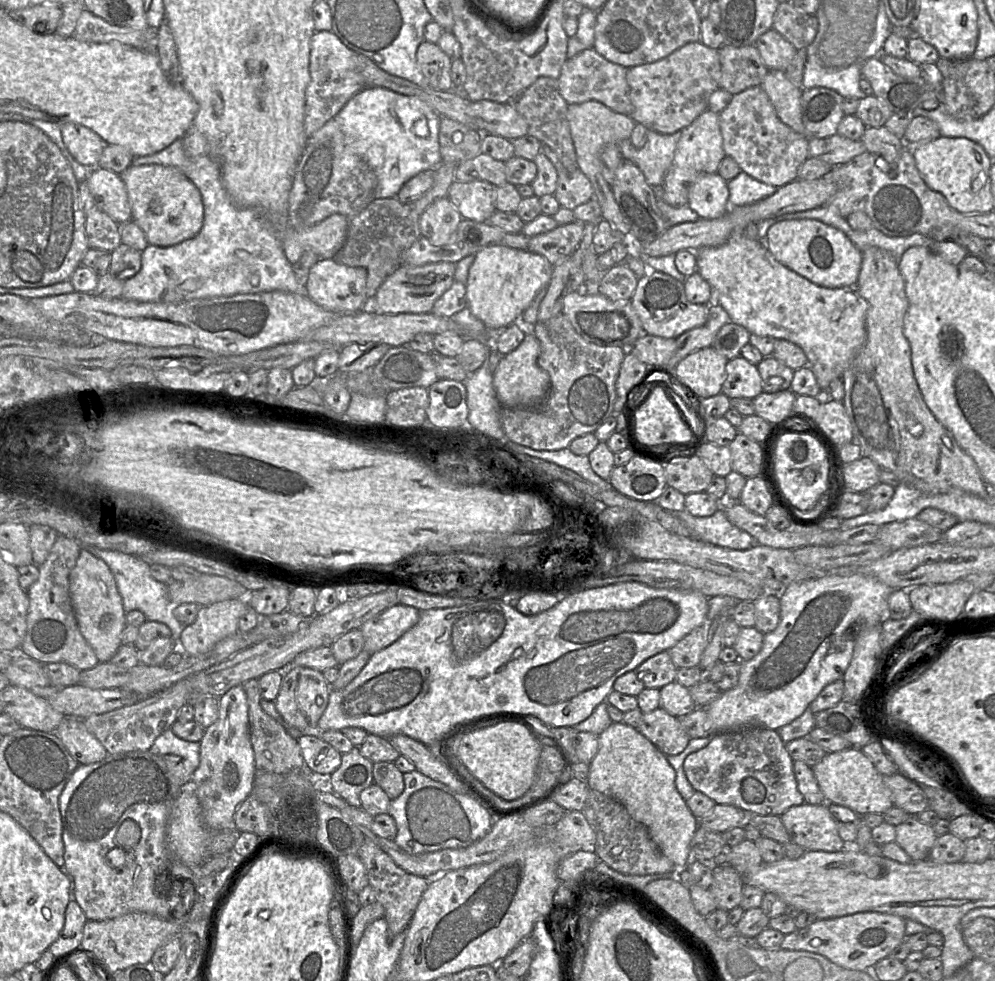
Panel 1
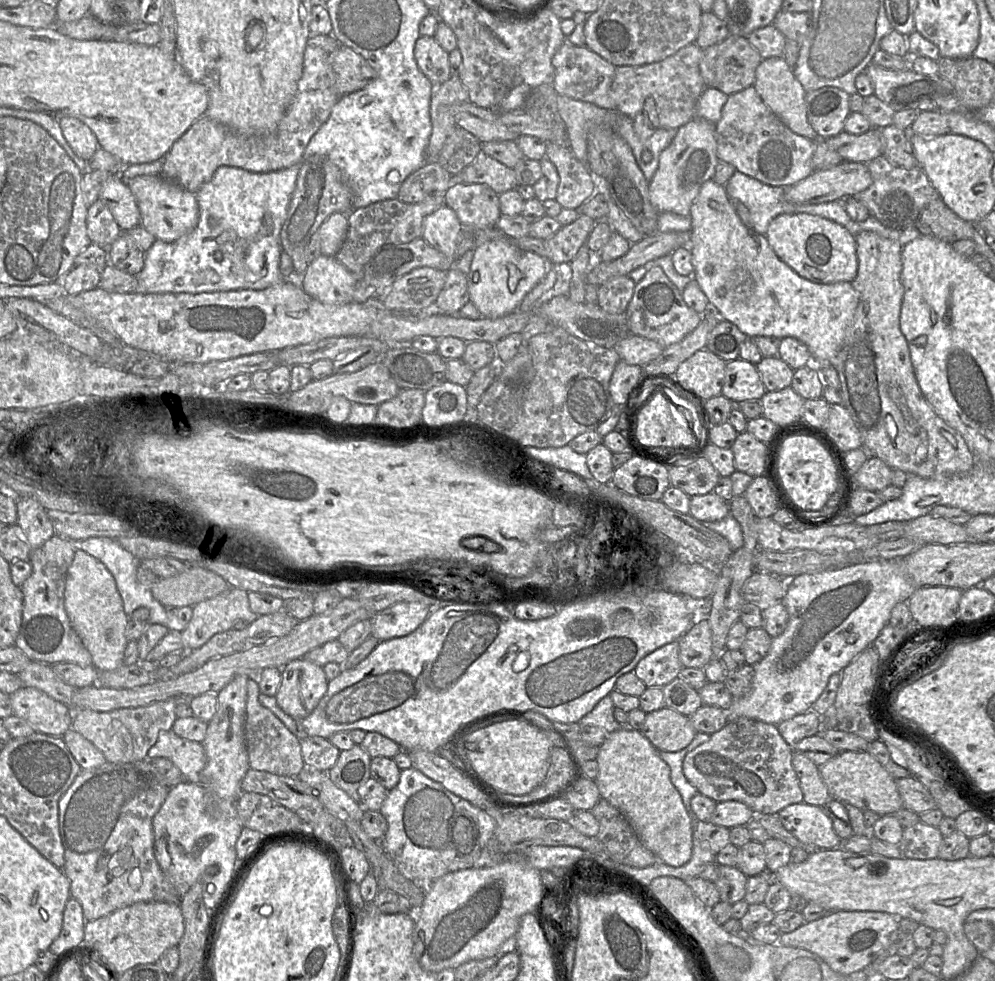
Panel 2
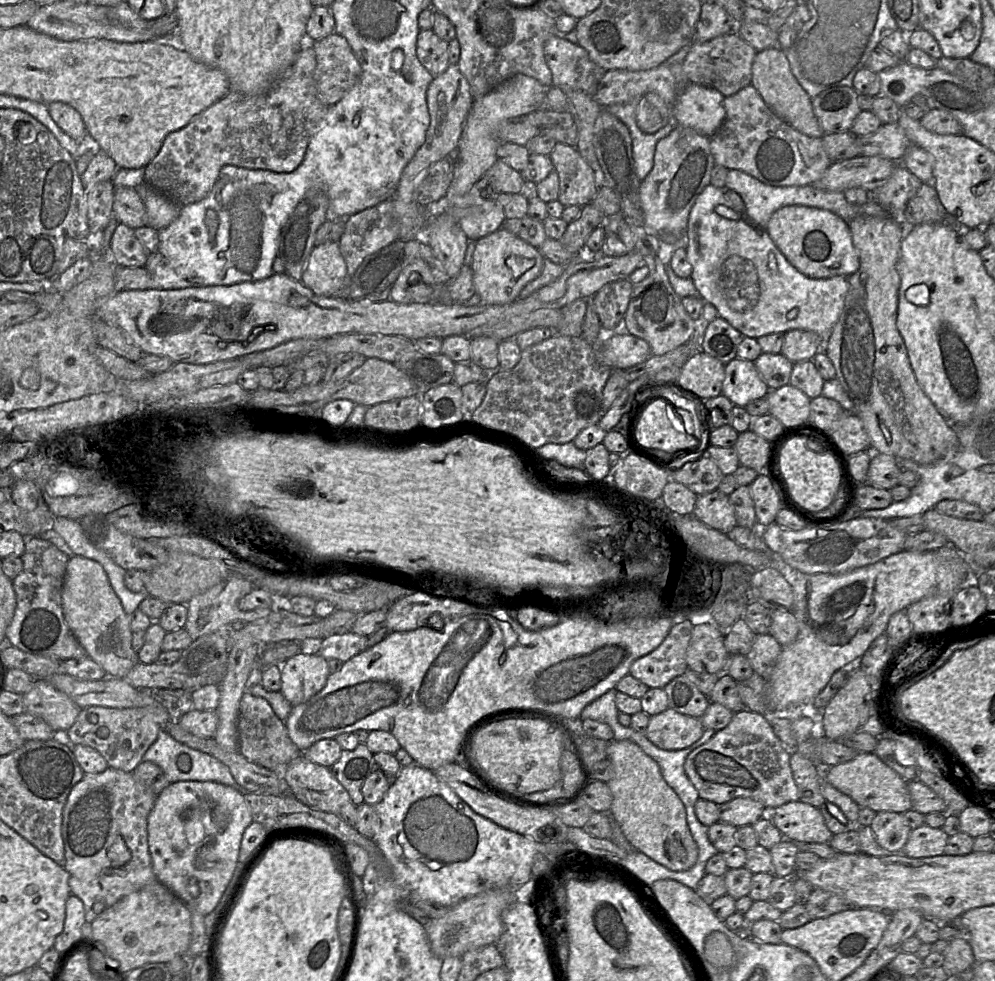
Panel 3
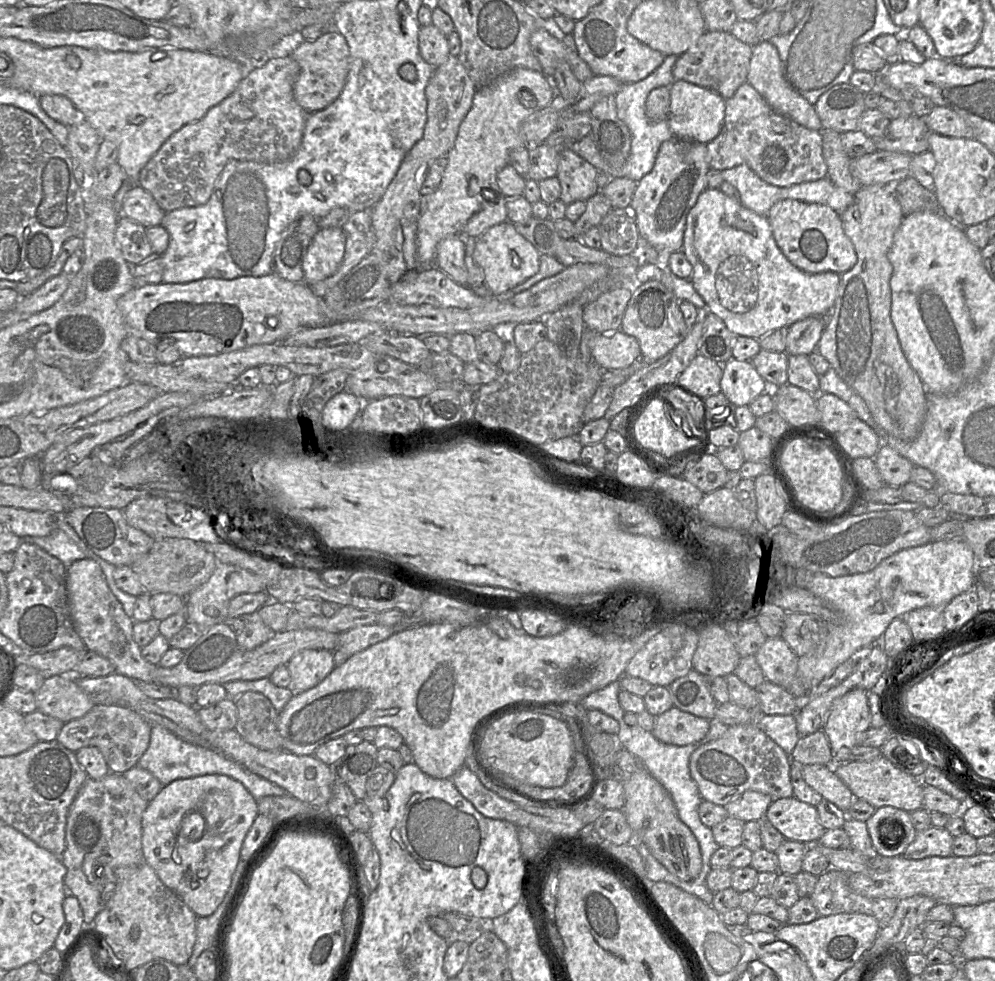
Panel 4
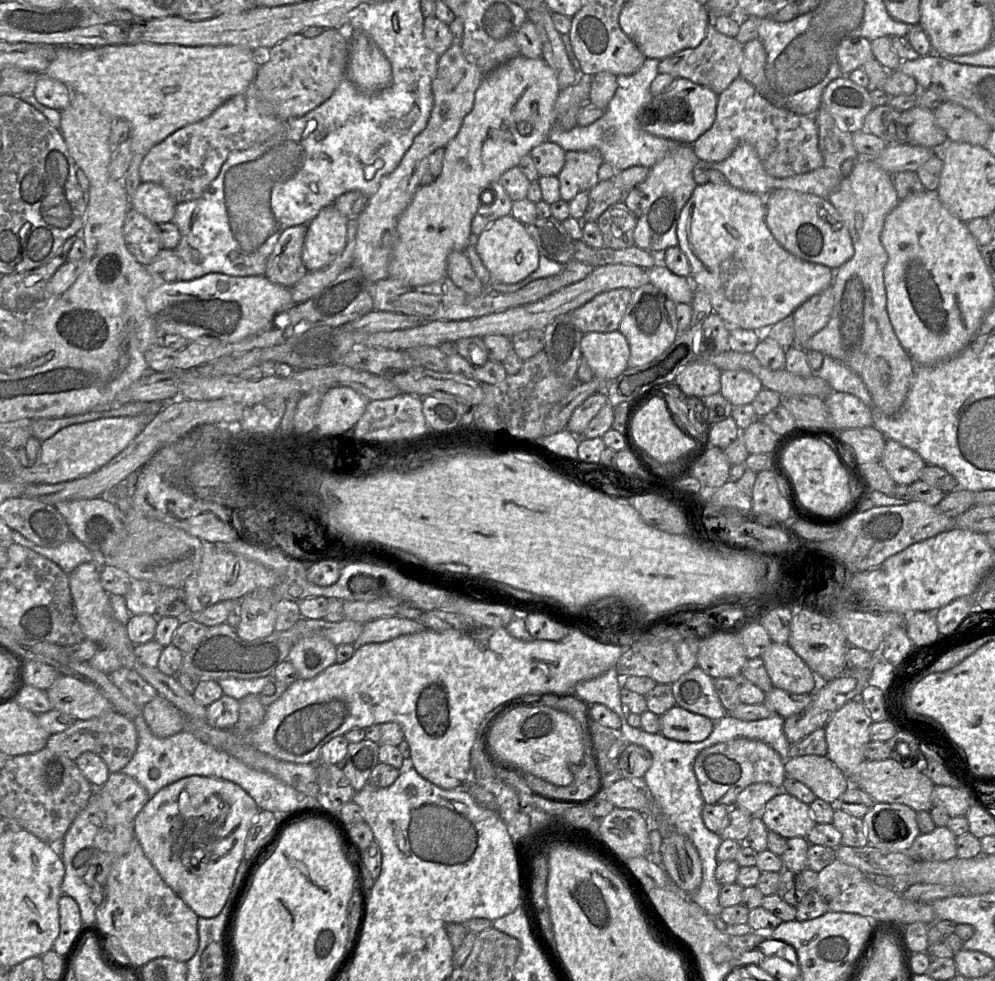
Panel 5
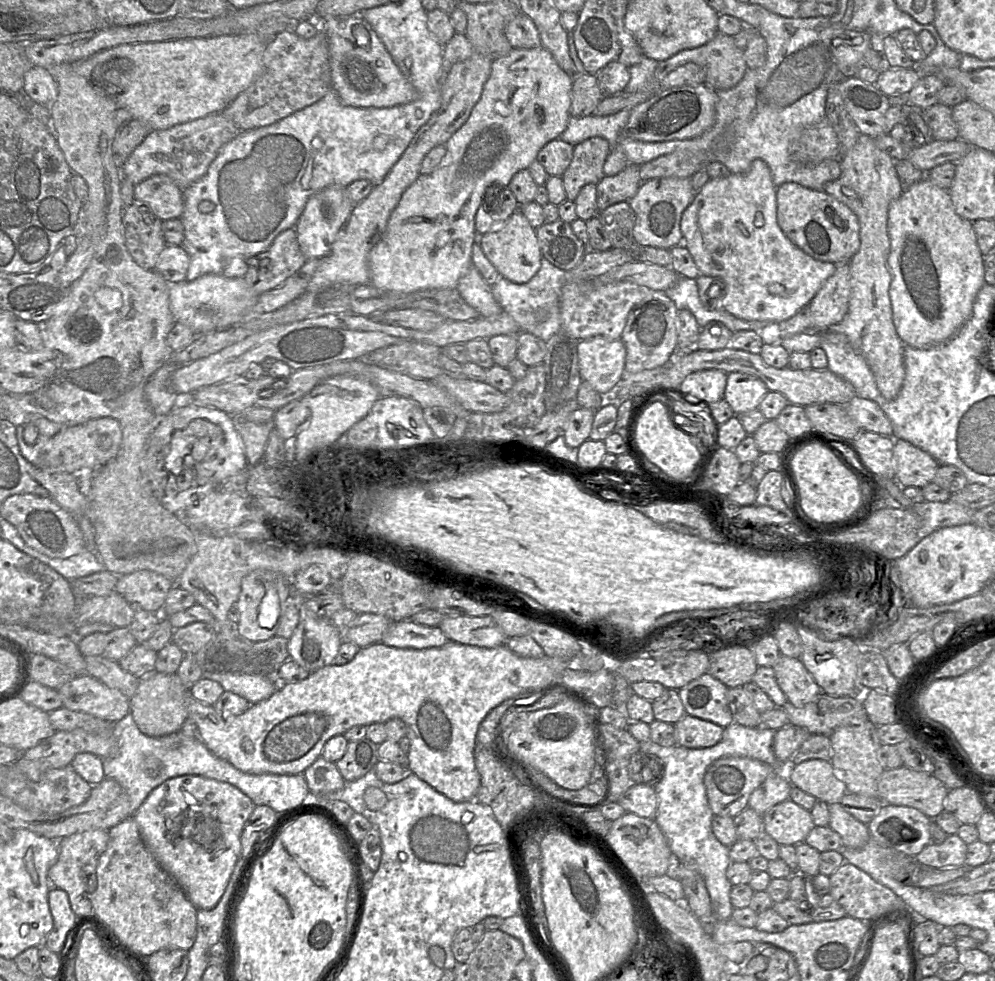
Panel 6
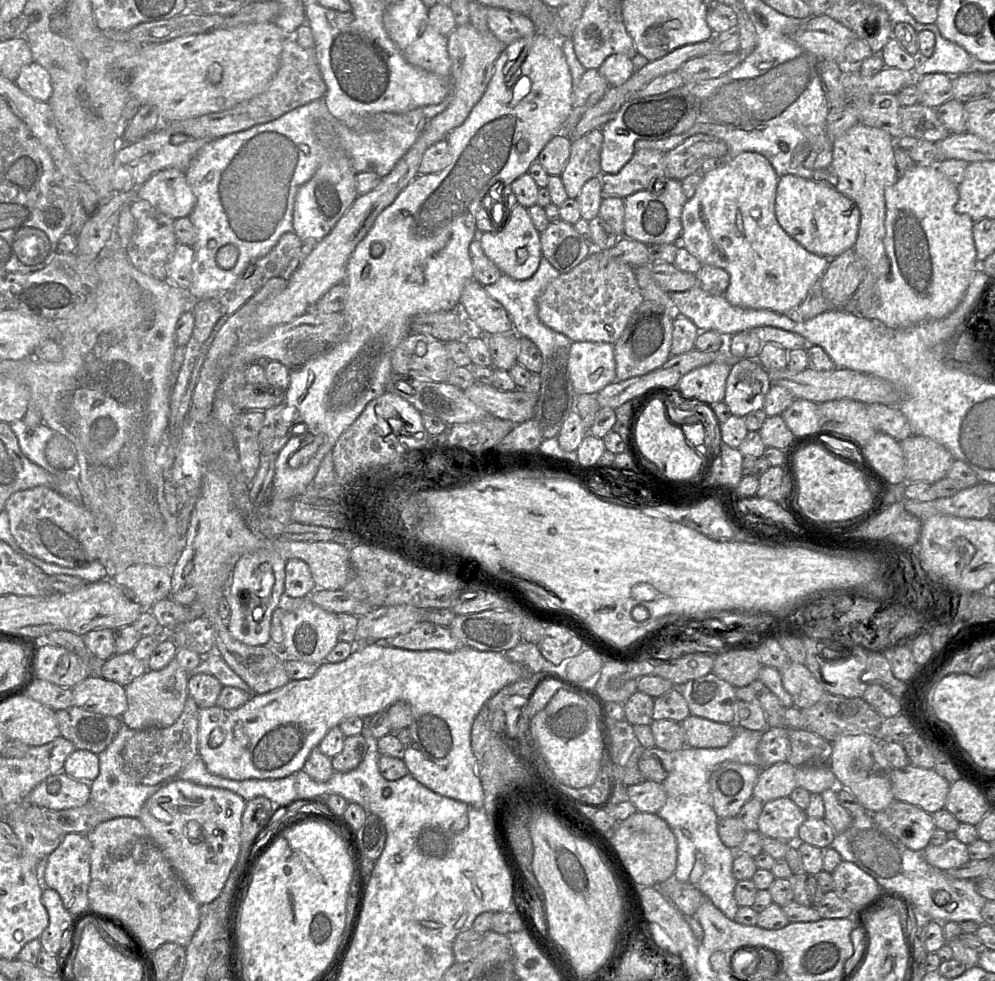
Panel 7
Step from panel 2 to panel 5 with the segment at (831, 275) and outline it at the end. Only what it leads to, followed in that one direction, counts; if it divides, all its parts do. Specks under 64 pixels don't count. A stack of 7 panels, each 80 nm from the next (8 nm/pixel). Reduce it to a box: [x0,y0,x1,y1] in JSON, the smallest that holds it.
[765,189,854,269]

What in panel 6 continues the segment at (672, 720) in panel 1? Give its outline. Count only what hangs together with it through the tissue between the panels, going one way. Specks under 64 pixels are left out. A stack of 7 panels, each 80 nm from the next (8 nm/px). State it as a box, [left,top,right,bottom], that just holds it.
[674,715,724,748]

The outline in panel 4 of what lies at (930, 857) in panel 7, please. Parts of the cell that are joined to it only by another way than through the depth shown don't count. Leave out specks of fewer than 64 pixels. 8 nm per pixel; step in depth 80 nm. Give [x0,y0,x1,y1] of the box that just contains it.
[903,826,954,859]

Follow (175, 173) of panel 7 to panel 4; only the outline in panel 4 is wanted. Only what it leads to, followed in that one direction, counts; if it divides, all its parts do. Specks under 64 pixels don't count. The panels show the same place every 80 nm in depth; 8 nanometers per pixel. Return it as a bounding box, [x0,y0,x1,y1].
[121,184,165,228]

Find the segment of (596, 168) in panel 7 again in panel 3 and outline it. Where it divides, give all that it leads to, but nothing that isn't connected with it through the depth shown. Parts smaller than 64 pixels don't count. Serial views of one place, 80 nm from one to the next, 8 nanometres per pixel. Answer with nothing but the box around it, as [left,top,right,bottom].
[549,143,598,207]

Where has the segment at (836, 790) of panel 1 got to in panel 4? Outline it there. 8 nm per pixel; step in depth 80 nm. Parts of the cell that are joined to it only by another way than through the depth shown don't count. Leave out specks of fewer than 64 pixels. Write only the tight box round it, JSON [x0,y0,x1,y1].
[834,756,923,812]

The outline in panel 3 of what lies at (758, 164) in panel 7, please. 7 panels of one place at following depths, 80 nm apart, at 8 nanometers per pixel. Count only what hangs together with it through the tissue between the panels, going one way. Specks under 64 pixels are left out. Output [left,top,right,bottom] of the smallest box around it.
[684,184,849,350]

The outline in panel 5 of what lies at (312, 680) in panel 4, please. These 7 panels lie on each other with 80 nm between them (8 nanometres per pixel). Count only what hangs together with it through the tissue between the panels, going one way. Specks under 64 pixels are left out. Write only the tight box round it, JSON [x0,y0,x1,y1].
[287,636,337,679]

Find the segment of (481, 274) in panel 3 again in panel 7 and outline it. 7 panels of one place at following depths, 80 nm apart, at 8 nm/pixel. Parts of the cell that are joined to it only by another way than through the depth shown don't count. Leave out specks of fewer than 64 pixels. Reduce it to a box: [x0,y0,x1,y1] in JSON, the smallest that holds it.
[478,204,542,280]

